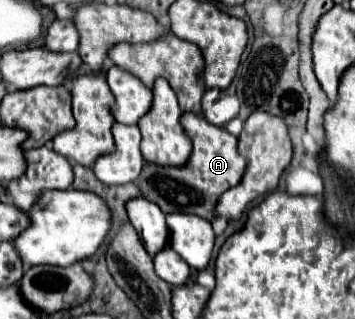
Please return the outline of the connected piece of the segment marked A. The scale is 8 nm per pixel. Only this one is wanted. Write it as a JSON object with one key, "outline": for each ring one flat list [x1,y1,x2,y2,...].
{"outline":[[183,113,181,125,193,143,191,157,181,167,161,167,143,161,139,175,139,191,145,199,161,207,163,213,191,213,213,219,213,209,223,191,237,185,245,171,245,159,237,153,237,137,223,127,215,127,197,113]]}

